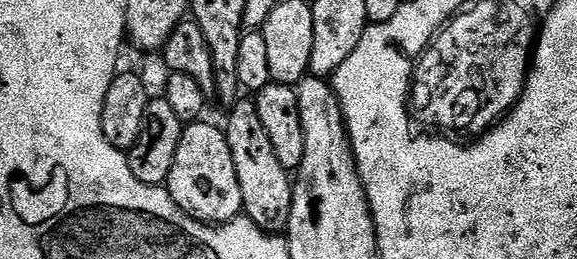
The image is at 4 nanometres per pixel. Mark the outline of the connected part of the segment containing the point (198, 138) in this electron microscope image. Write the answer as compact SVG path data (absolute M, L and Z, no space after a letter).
M208 119L185 124L166 188L174 203L178 203L178 207L195 221L224 225L241 216L244 208L242 187L238 187L238 171L234 171L234 155L230 155L228 134L221 126L219 129L211 125Z

